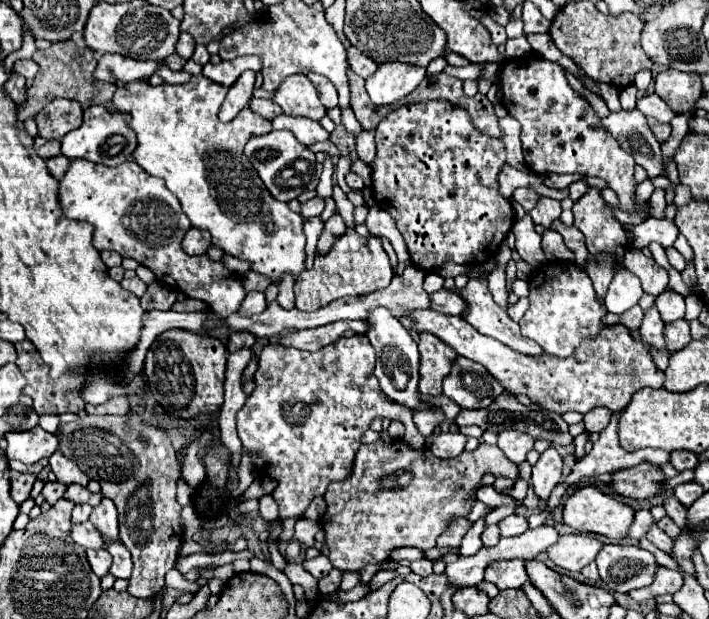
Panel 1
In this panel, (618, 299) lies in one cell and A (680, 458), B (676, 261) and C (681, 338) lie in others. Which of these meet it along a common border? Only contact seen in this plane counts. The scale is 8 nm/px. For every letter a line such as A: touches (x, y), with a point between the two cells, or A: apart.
A: apart
B: apart
C: apart

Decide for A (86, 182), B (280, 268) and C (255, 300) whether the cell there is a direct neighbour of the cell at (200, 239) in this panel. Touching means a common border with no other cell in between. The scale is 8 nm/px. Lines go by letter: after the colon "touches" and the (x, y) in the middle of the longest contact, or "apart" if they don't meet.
A: touches (185, 251)
B: touches (206, 231)
C: apart

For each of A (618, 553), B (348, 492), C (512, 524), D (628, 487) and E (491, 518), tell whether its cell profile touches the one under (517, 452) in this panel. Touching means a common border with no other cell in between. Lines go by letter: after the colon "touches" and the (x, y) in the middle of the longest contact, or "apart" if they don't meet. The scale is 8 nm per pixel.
A: apart
B: touches (506, 455)
C: apart
D: apart
E: apart

